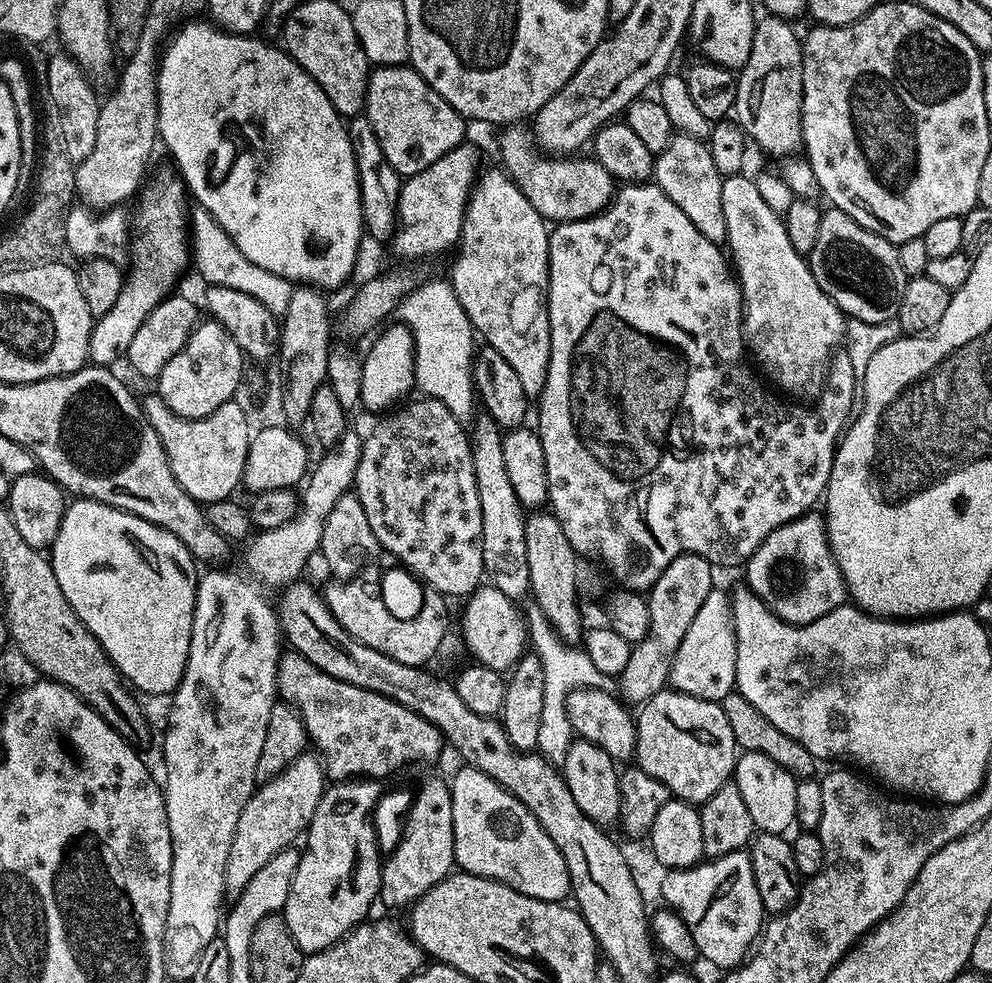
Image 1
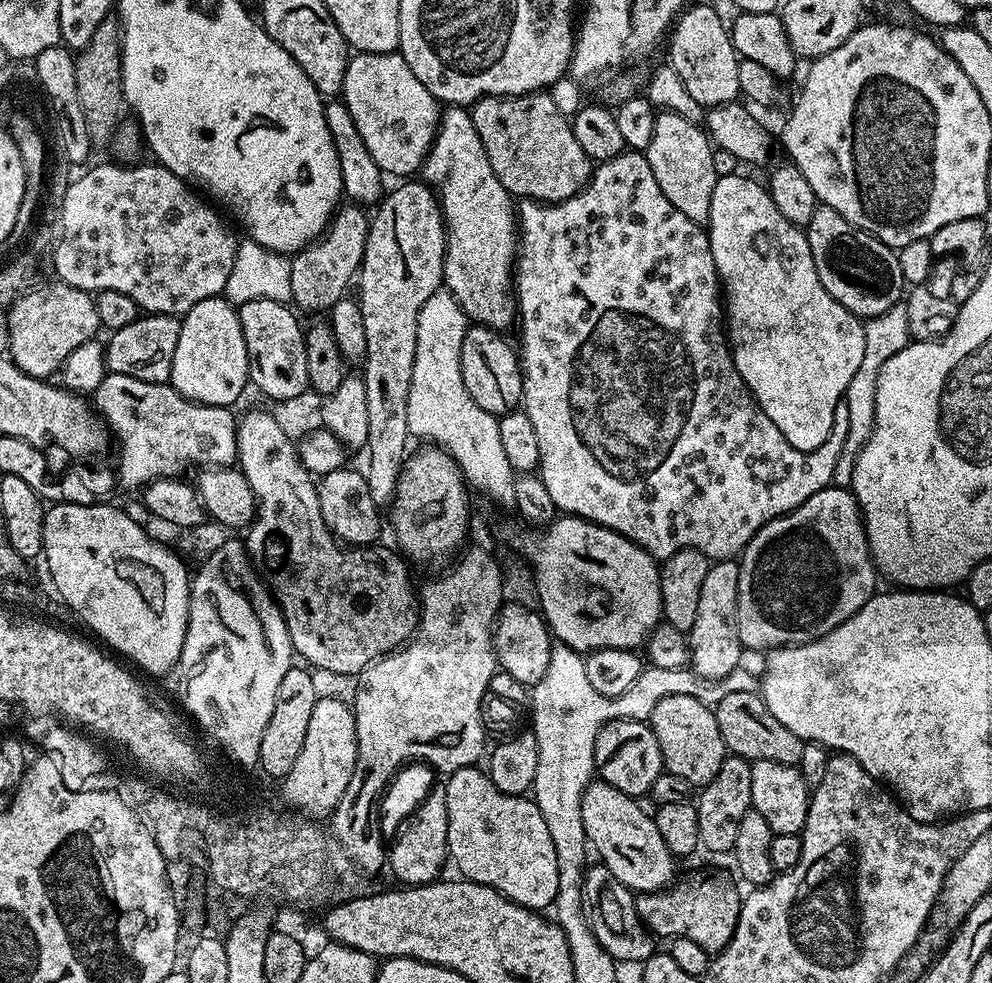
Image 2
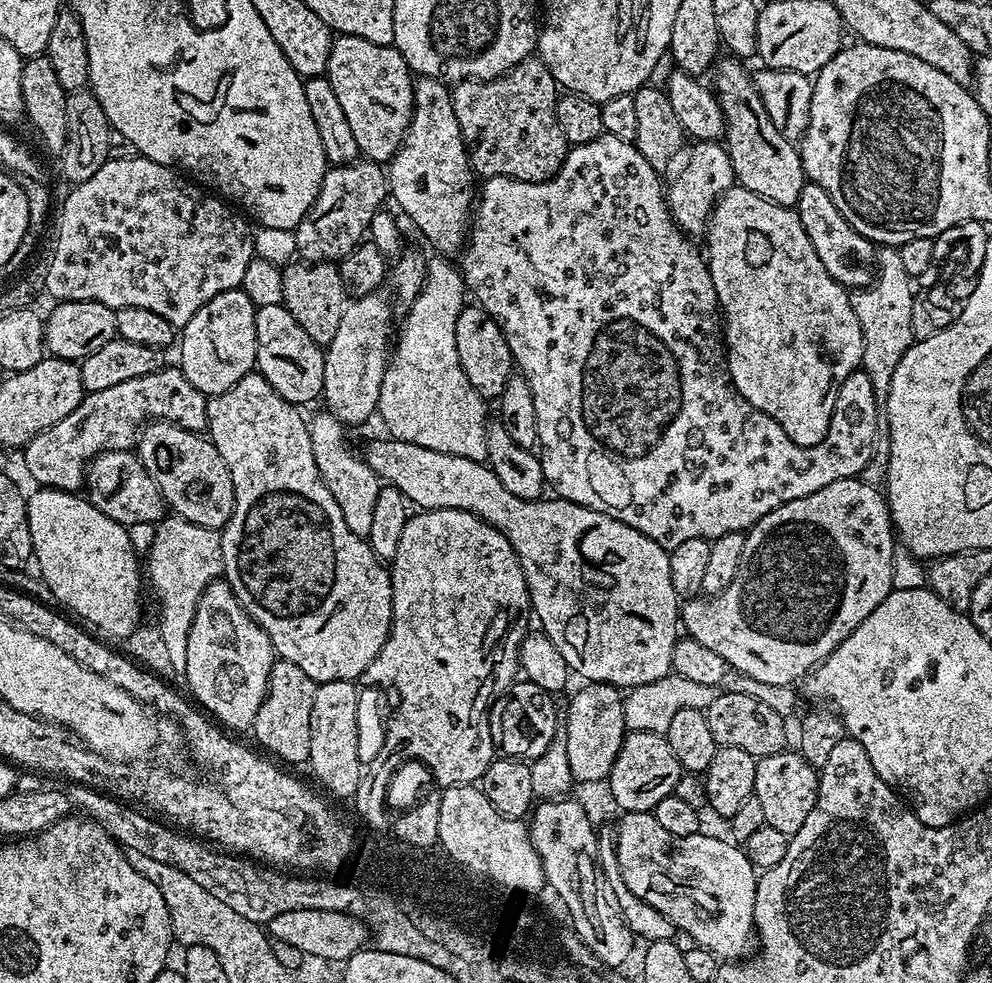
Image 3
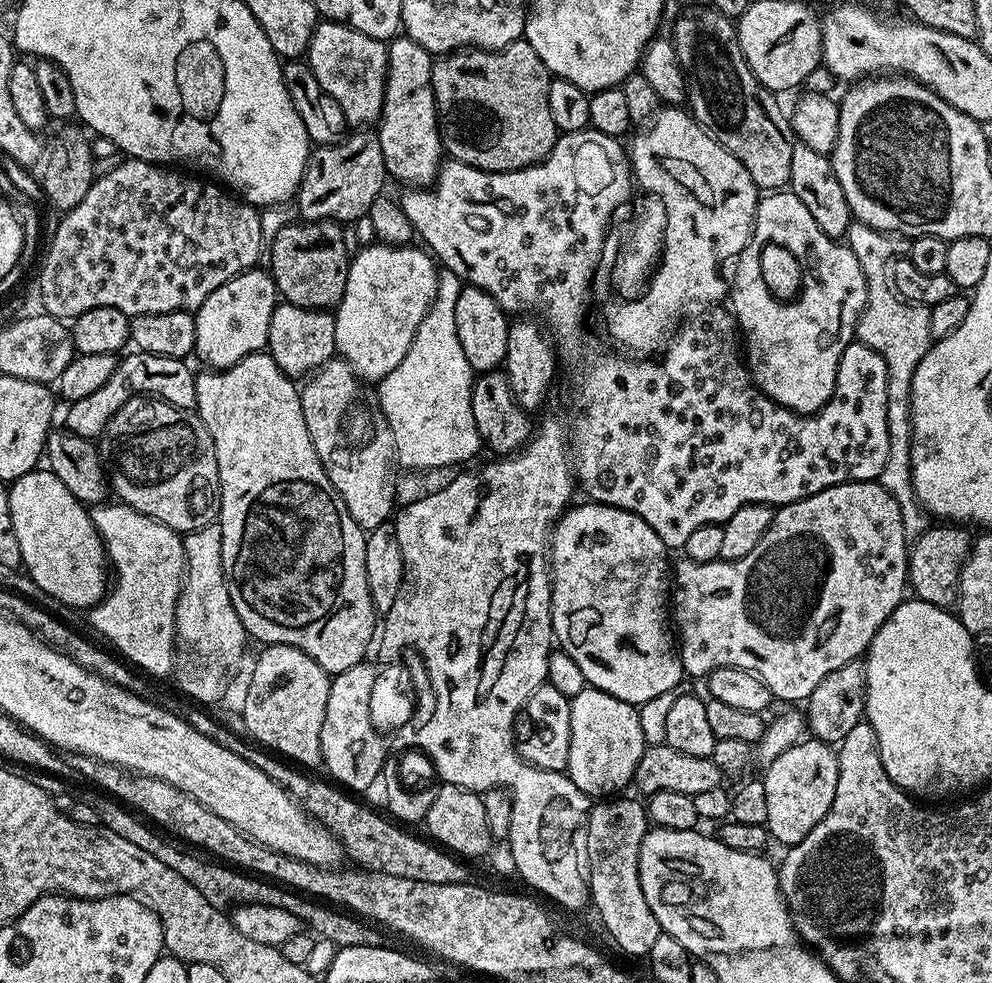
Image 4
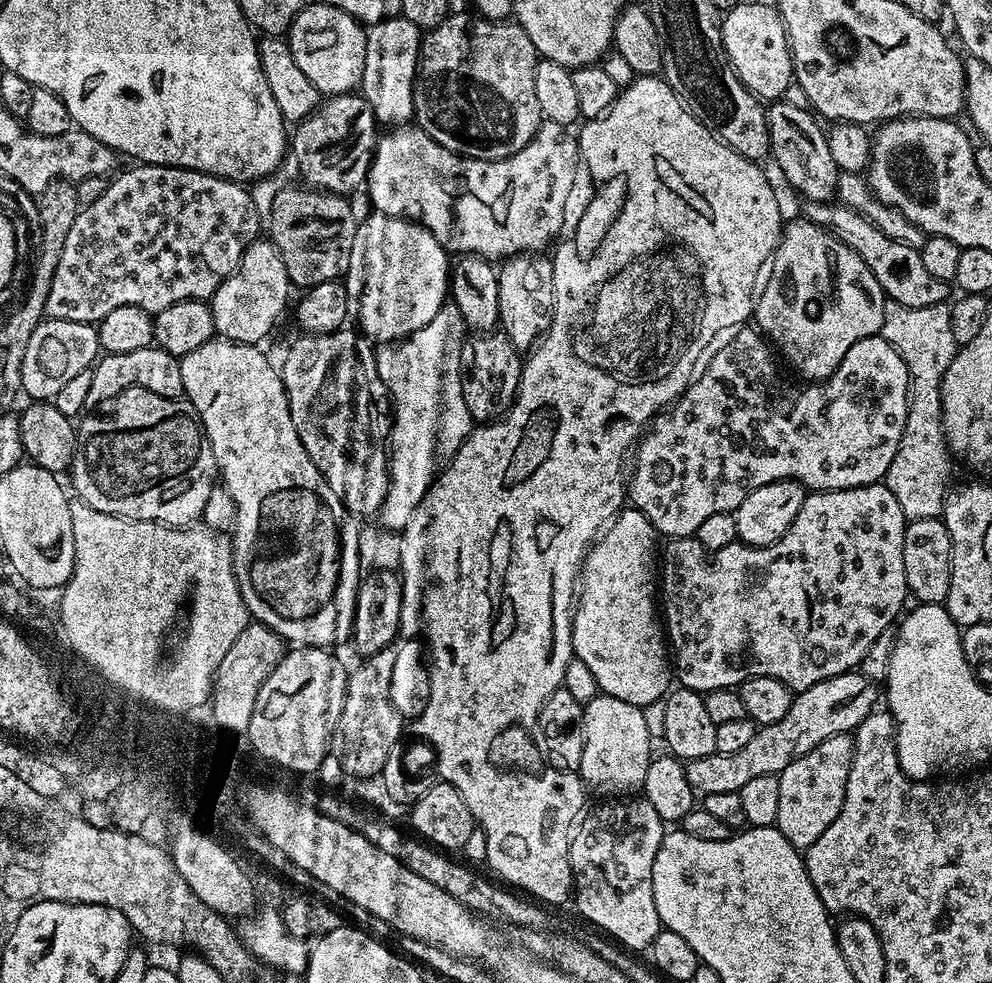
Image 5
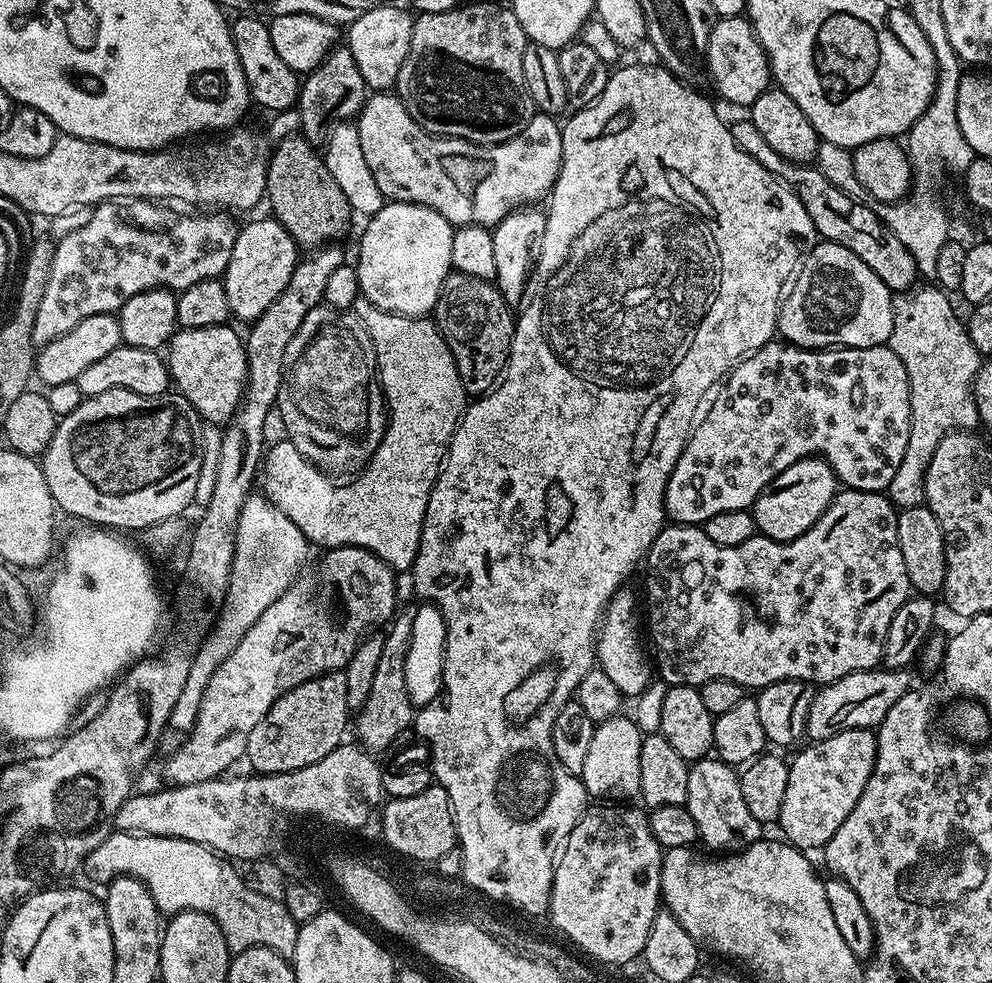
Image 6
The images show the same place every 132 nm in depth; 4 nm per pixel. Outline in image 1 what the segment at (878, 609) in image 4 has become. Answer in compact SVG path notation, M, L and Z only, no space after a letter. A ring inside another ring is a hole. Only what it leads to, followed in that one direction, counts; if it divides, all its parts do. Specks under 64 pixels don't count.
M816 510L805 512L796 520L778 526L778 530L771 532L766 538L766 542L762 542L762 546L758 546L758 550L754 550L754 554L746 562L747 568L747 587L751 588L752 593L779 620L784 620L788 624L815 625L818 618L833 612L839 604L845 603L848 596L848 586L844 582L844 575L828 544L828 530L824 527L823 515Z

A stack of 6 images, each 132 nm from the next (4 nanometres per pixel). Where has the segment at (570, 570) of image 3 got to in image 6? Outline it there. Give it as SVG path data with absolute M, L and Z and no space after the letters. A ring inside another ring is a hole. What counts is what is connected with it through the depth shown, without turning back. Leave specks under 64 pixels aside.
M621 590L612 597L604 611L596 638L596 664L614 681L614 686L618 686L625 698L640 696L654 679L654 668L649 653L647 656L640 645L640 636L642 640L641 625L640 628L636 625L636 600L628 590Z

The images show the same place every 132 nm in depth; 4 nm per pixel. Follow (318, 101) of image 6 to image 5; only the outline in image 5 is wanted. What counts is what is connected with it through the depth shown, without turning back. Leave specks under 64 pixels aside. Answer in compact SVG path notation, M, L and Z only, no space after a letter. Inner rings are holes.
M363 94L325 99L315 112L299 121L290 132L290 153L298 158L299 179L321 192L351 194L365 187L372 155L376 153L378 121Z

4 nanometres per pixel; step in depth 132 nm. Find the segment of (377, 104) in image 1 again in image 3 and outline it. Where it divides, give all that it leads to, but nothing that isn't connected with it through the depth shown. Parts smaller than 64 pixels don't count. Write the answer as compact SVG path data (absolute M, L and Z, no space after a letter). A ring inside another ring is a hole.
M337 35L332 41L327 78L350 122L361 157L388 162L395 156L414 110L414 73L392 44L366 42L366 38Z

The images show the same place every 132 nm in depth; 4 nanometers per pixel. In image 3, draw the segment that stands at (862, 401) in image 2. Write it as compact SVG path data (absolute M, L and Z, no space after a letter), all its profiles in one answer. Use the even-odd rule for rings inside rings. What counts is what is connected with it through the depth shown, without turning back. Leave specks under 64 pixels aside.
M884 246L879 249L876 258L876 279L866 288L857 288L851 293L854 306L854 318L858 318L858 326L862 326L862 358L863 372L870 378L870 386L874 386L876 395L876 417L878 430L874 434L874 450L870 462L860 472L859 479L870 486L880 488L886 478L886 470L890 466L890 426L886 402L890 394L890 378L894 378L894 370L898 370L898 362L902 362L902 354L914 343L910 314L914 314L914 302L917 293L912 292L914 277L906 274L899 247Z

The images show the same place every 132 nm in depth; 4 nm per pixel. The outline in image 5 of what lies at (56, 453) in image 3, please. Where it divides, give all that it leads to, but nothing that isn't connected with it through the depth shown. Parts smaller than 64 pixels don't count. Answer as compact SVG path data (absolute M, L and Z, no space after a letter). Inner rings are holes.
M149 346L142 350L130 350L130 354L104 354L97 359L91 369L90 394L86 394L86 405L89 409L99 404L115 401L127 388L145 388L154 390L154 394L162 394L162 398L179 400L184 396L182 386L182 370L177 356L164 348Z

